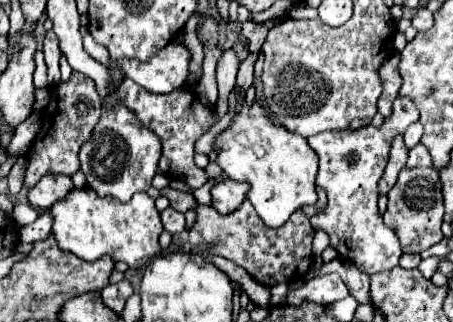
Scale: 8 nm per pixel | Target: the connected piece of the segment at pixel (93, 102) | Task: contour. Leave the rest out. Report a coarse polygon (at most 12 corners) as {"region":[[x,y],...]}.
{"region":[[72,72],[50,87],[42,130],[26,154],[32,188],[72,176],[100,118],[94,82]]}

